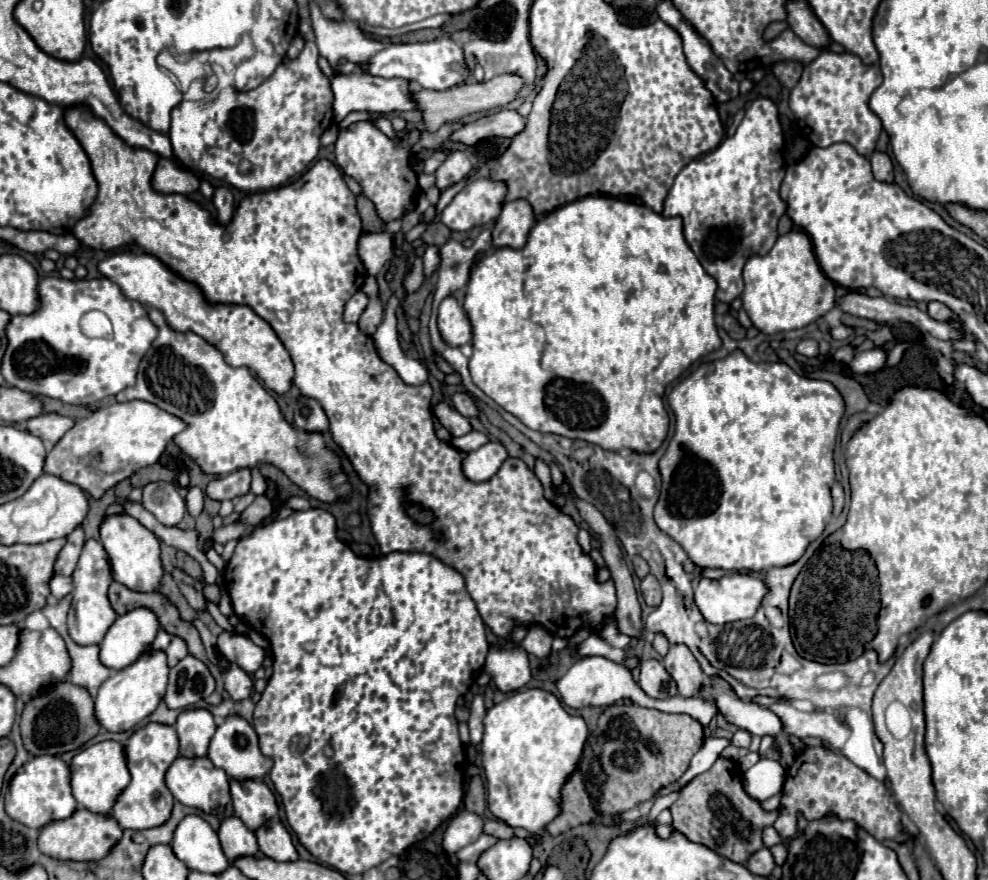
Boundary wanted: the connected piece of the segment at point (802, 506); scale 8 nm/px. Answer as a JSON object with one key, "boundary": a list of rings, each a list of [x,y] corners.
{"boundary":[[[742,351],[730,353],[726,359],[702,363],[696,371],[692,371],[686,379],[682,379],[668,395],[668,405],[676,415],[676,433],[670,439],[670,451],[666,449],[664,457],[660,459],[660,473],[662,473],[662,489],[660,499],[654,509],[656,525],[672,537],[688,557],[700,569],[726,569],[726,571],[762,571],[770,567],[782,567],[794,563],[802,557],[806,547],[824,531],[828,519],[832,517],[832,497],[830,487],[834,485],[834,445],[840,427],[840,419],[844,417],[846,403],[840,391],[828,381],[816,381],[808,377],[796,375],[784,363],[752,363]]]}

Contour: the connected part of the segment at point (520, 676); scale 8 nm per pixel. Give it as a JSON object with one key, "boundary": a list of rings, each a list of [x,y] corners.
{"boundary":[[[492,647],[484,667],[492,675],[496,687],[502,693],[512,693],[516,689],[522,689],[532,679],[528,653],[520,647],[510,651],[498,651],[496,647]]]}

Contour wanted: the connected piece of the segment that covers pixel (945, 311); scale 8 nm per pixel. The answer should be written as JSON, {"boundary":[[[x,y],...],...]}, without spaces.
{"boundary":[[[938,301],[928,303],[928,315],[936,321],[948,321],[948,317],[952,317],[952,321],[960,321],[960,317],[952,309],[948,309],[944,303],[938,303]]]}

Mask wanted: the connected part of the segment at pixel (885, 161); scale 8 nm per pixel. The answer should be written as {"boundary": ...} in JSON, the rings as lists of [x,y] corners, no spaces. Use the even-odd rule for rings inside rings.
{"boundary":[[[874,151],[870,157],[872,163],[872,171],[876,181],[884,181],[884,183],[894,183],[894,171],[892,171],[892,161],[886,153],[878,153]]]}

